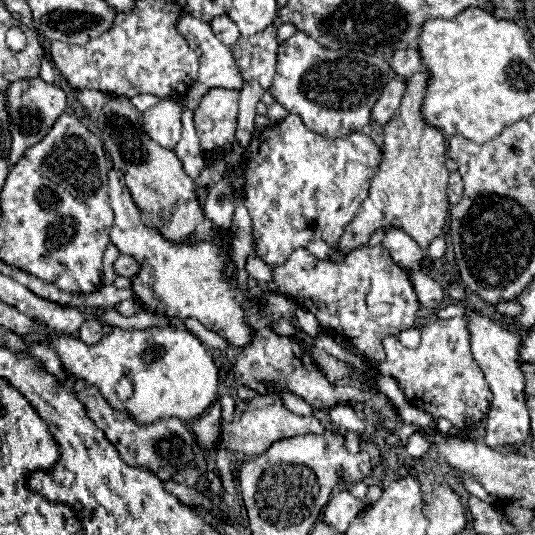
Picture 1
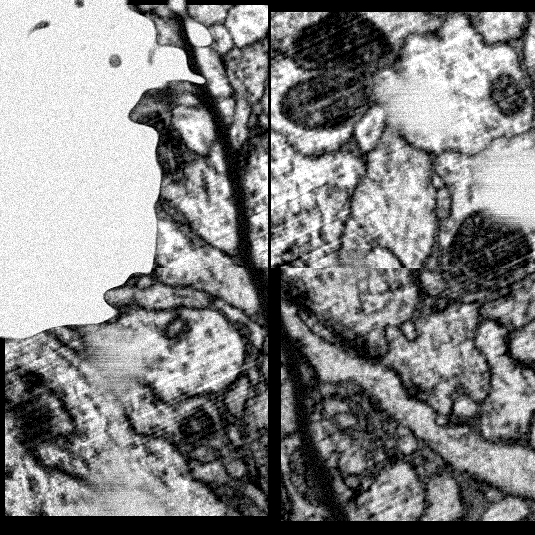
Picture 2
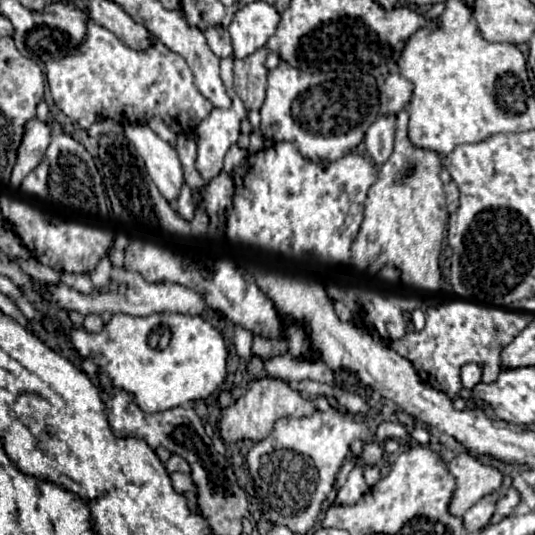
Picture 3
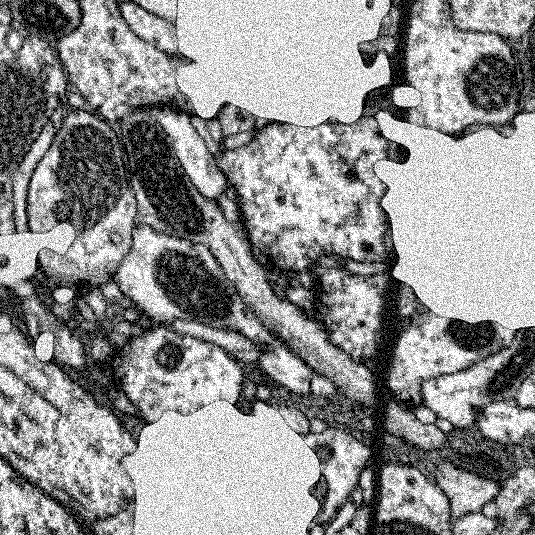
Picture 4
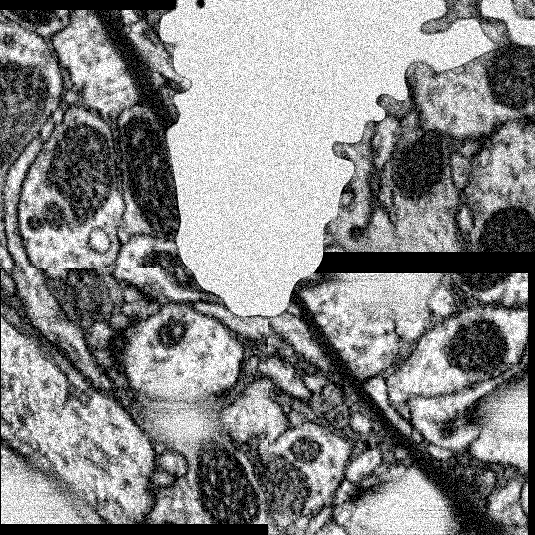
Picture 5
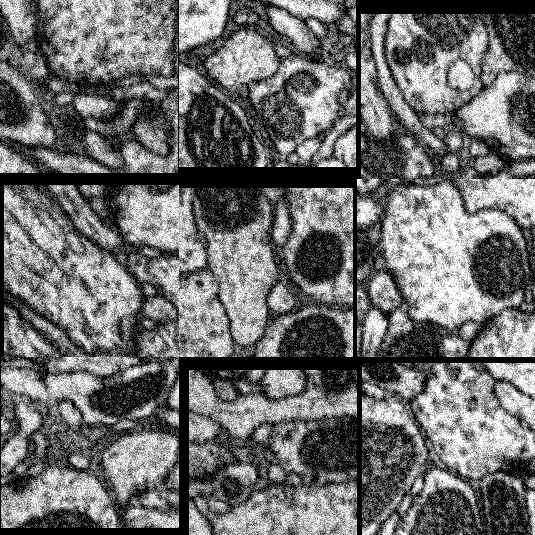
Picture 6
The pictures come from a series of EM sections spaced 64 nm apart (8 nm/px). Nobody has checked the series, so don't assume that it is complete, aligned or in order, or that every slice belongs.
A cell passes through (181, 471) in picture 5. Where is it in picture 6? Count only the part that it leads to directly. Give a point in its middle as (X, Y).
(158, 309)

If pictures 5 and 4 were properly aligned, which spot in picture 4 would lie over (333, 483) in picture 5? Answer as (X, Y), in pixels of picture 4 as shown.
(349, 486)

